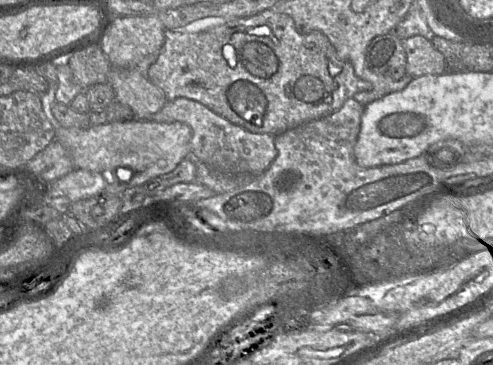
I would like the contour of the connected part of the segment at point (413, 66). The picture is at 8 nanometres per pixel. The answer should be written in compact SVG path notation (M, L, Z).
M416 35L402 40L402 44L407 57L406 74L414 78L446 72L446 58L430 39Z

